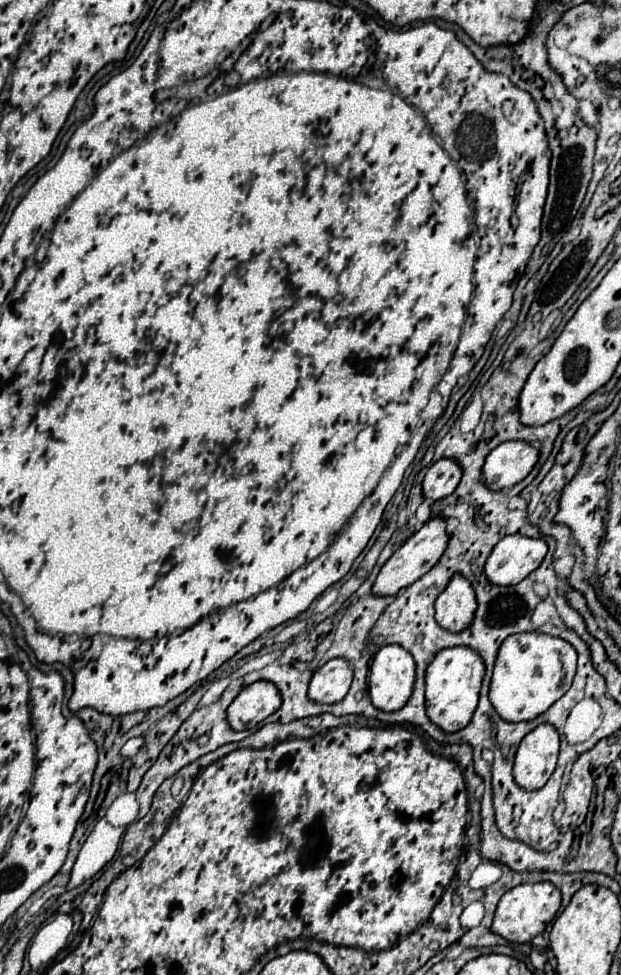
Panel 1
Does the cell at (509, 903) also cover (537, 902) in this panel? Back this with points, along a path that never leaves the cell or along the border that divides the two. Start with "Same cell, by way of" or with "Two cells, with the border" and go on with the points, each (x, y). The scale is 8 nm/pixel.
Same cell, by way of (523, 900)

